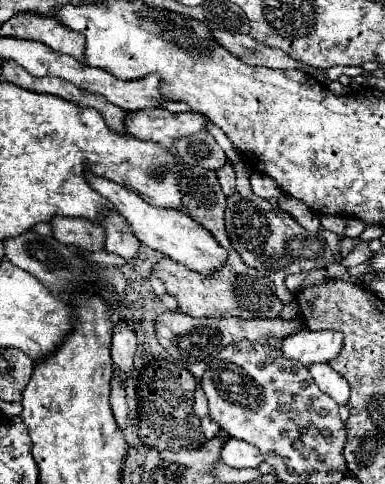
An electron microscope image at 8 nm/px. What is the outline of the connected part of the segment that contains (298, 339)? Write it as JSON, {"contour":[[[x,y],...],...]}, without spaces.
{"contour":[[[303,330],[303,332],[297,332],[293,336],[287,336],[283,340],[283,354],[287,358],[293,358],[293,360],[299,360],[303,366],[311,366],[311,364],[317,364],[317,362],[329,362],[333,360],[339,350],[343,348],[343,334],[341,332],[333,332],[333,330]]]}

